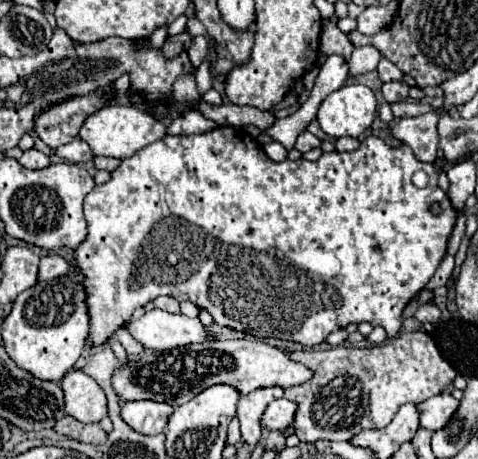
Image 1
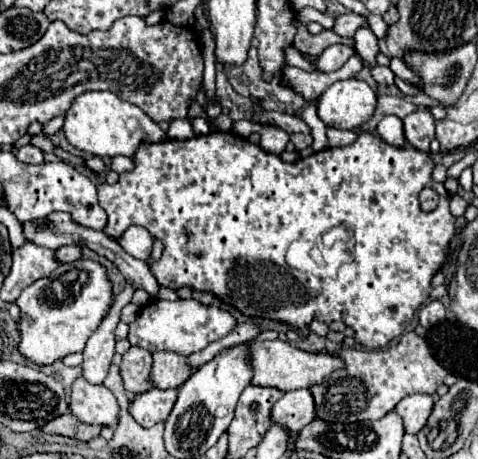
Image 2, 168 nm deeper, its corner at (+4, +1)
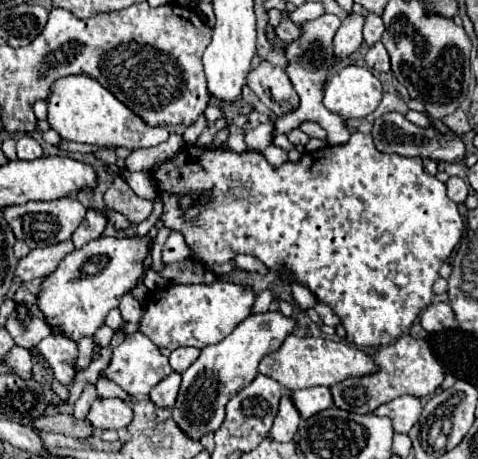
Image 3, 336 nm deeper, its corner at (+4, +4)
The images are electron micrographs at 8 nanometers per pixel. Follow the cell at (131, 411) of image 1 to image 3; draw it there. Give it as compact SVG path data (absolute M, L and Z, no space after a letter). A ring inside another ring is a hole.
M172 373L168 375L168 379L160 381L152 391L150 391L150 399L158 405L158 407L172 407L176 401L180 389L180 373Z

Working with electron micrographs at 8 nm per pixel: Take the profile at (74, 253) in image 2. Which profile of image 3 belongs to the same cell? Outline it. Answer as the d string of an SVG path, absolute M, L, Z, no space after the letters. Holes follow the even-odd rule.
M90 207L84 215L84 221L80 223L80 227L72 235L74 247L80 249L80 247L84 247L84 243L88 243L92 239L98 239L104 233L106 225L108 225L108 215L104 213L104 209Z

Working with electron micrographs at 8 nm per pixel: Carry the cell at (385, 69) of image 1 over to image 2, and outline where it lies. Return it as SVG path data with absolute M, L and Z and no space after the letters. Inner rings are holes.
M360 28L354 36L356 40L356 52L362 56L362 60L368 62L370 68L376 66L376 56L378 56L378 38L372 34L370 28Z

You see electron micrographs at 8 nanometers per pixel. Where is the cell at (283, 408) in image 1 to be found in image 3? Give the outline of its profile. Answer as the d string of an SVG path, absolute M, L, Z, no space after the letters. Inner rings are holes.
M308 387L308 389L298 389L294 393L290 391L290 395L304 419L332 407L330 387Z

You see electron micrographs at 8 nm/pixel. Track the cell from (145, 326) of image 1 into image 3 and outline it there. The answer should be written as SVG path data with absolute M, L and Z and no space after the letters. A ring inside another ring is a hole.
M216 279L214 285L166 285L150 293L140 321L140 331L148 335L158 347L168 347L170 351L178 347L206 347L218 343L232 333L236 323L242 323L254 305L254 291L230 279Z

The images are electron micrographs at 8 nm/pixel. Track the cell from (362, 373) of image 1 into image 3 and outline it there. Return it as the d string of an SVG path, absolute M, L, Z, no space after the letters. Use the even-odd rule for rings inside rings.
M410 335L400 337L396 343L386 345L378 353L374 353L374 359L380 365L378 373L346 379L346 381L330 387L336 407L346 409L346 411L354 411L354 413L372 413L382 403L388 403L388 401L402 397L402 395L428 397L444 381L444 371L442 371L440 363L436 361L426 339L414 339Z

